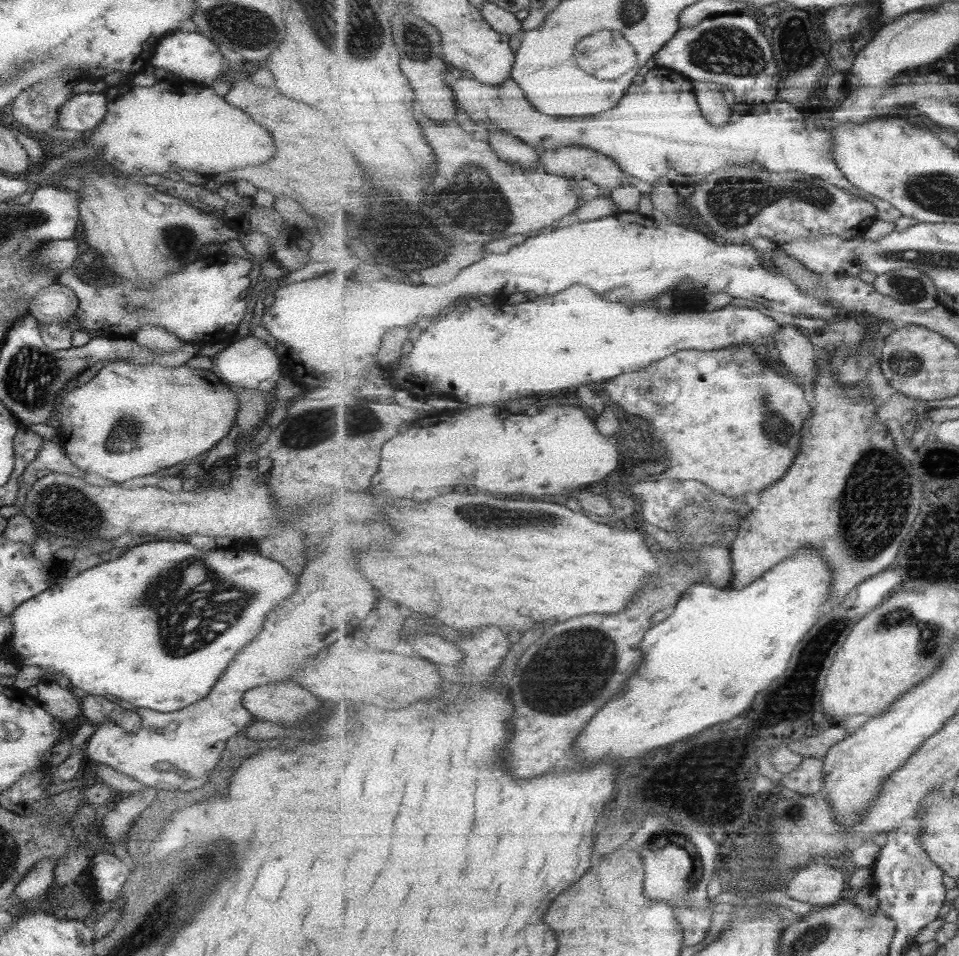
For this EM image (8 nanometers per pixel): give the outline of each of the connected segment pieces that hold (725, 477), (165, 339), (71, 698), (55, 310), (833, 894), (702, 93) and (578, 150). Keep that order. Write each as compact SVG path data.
M757 342L734 344L721 350L678 350L639 372L623 374L603 384L603 396L607 395L614 406L645 419L653 428L648 431L653 432L653 436L661 440L662 447L669 450L669 468L662 473L641 474L646 476L644 480L658 481L666 477L698 480L724 496L743 501L745 494L763 493L786 476L802 450L802 430L813 412L799 381L789 382L783 378L783 370L773 368L753 346L757 346Z
M159 325L138 326L131 339L137 346L146 348L150 352L173 352L186 343Z
M40 679L35 685L37 688L36 700L49 716L60 723L80 723L79 698L68 691L68 687L62 688L54 680Z
M54 282L51 286L37 291L27 302L27 314L31 315L37 322L47 324L66 324L67 319L74 315L77 304L77 297L69 288Z
M829 861L812 862L796 871L788 879L785 891L789 897L808 902L815 909L835 905L848 895L843 872Z
M697 81L693 84L693 91L707 120L715 126L725 126L731 118L732 108L731 104L727 104L727 100L723 98L721 86Z
M565 146L555 151L538 153L542 160L542 168L549 174L591 180L607 192L627 183L619 164L599 151L585 147Z

